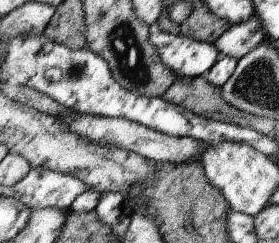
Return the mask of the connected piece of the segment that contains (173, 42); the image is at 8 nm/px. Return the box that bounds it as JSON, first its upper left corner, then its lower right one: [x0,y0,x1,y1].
[149,22,219,77]

